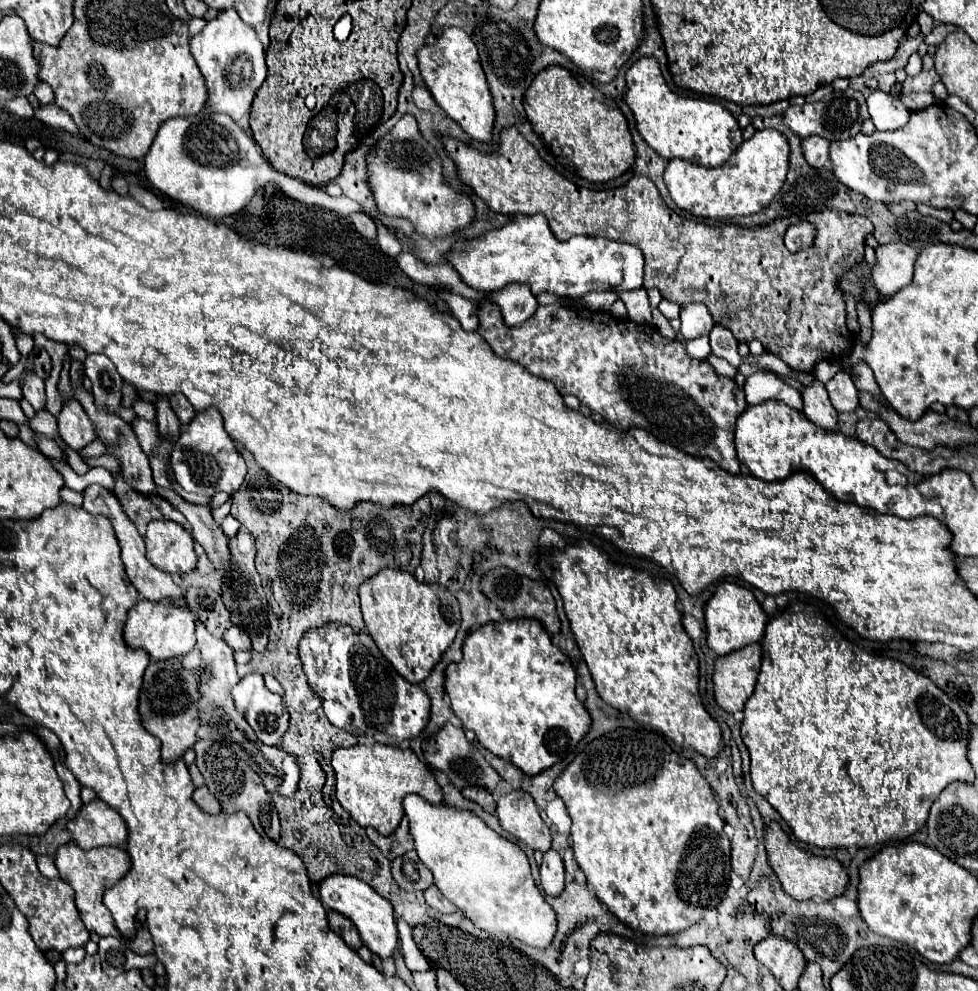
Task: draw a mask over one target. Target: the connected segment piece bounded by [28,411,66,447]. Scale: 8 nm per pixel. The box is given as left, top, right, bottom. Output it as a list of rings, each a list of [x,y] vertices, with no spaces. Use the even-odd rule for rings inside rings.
[[[40,411],[40,413],[36,413],[34,419],[30,419],[28,425],[30,425],[34,431],[40,431],[40,433],[52,437],[54,441],[58,441],[60,447],[66,447],[66,443],[62,441],[62,437],[60,437],[60,433],[58,433],[56,417],[54,417],[52,413],[48,413],[48,411]]]

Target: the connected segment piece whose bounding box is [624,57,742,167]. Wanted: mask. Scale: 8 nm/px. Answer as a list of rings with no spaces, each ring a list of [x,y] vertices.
[[[640,57],[630,65],[626,71],[624,99],[636,119],[638,133],[664,159],[678,157],[702,167],[718,167],[742,143],[740,127],[730,111],[714,101],[672,93],[654,57]]]

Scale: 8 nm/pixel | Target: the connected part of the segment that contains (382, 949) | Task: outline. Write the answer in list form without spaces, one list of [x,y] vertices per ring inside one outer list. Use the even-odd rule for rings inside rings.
[[[332,875],[332,877],[324,879],[324,883],[320,883],[320,899],[330,909],[348,917],[354,923],[354,927],[358,929],[362,943],[378,957],[386,959],[398,951],[398,929],[394,923],[394,909],[388,903],[388,899],[378,895],[370,885],[366,885],[364,881],[360,881],[356,877]]]

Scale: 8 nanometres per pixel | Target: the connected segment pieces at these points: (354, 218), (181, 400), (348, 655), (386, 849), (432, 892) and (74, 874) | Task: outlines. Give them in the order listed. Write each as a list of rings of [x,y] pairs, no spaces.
[[[354,213],[354,215],[350,215],[350,221],[356,225],[356,229],[358,229],[358,233],[360,233],[362,237],[366,237],[366,239],[376,239],[376,223],[374,223],[368,215],[364,215],[364,213]]]
[[[176,393],[176,395],[170,397],[170,405],[172,405],[172,409],[174,409],[174,413],[178,415],[178,419],[180,419],[182,425],[188,425],[188,423],[192,421],[192,417],[196,415],[194,407],[192,407],[192,405],[188,403],[188,399],[186,399],[184,395],[180,395],[180,393]]]
[[[326,623],[320,631],[308,631],[298,649],[308,683],[312,683],[312,689],[320,695],[330,723],[360,735],[362,743],[376,741],[398,747],[402,741],[418,737],[428,725],[428,695],[420,685],[404,681],[404,677],[388,665],[388,659],[380,655],[370,635],[356,635],[342,623]]]
[[[404,817],[402,819],[402,823],[398,825],[398,829],[392,833],[392,835],[388,835],[388,837],[384,837],[384,835],[380,835],[376,829],[372,829],[372,827],[368,827],[366,829],[366,833],[368,833],[368,839],[384,853],[384,857],[386,859],[396,859],[398,855],[404,855],[406,851],[412,851],[414,849],[414,841],[412,841],[412,835],[410,835],[410,831],[408,831],[408,819]]]
[[[436,885],[428,887],[428,889],[424,891],[424,897],[426,897],[426,903],[428,903],[432,909],[436,909],[436,911],[442,911],[442,913],[454,913],[454,911],[458,911],[458,909],[454,907],[454,903],[450,903],[450,901],[440,893],[440,889],[438,889]]]
[[[66,843],[56,853],[56,867],[60,871],[60,877],[74,889],[74,903],[80,911],[80,917],[82,917],[86,929],[98,933],[100,937],[112,935],[112,937],[122,939],[120,931],[114,927],[116,923],[114,923],[108,907],[102,903],[102,897],[104,897],[106,889],[110,889],[116,881],[120,881],[128,873],[128,869],[130,869],[128,851],[124,847],[98,847],[98,849],[84,851],[76,843]]]

